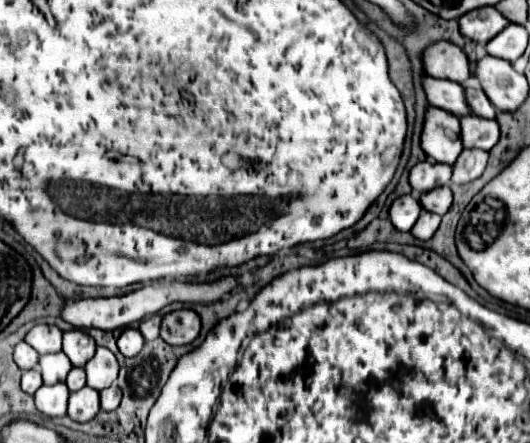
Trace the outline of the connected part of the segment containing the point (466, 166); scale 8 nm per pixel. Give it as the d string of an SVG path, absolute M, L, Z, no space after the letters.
M464 150L454 164L452 182L454 184L468 184L468 182L476 180L478 176L482 176L486 164L488 164L488 152Z

